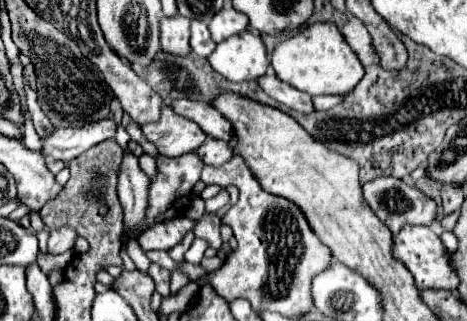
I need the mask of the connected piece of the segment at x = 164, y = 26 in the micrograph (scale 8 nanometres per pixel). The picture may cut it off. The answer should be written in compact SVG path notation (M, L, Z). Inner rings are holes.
M161 18L161 50L173 56L187 56L189 50L189 18Z

